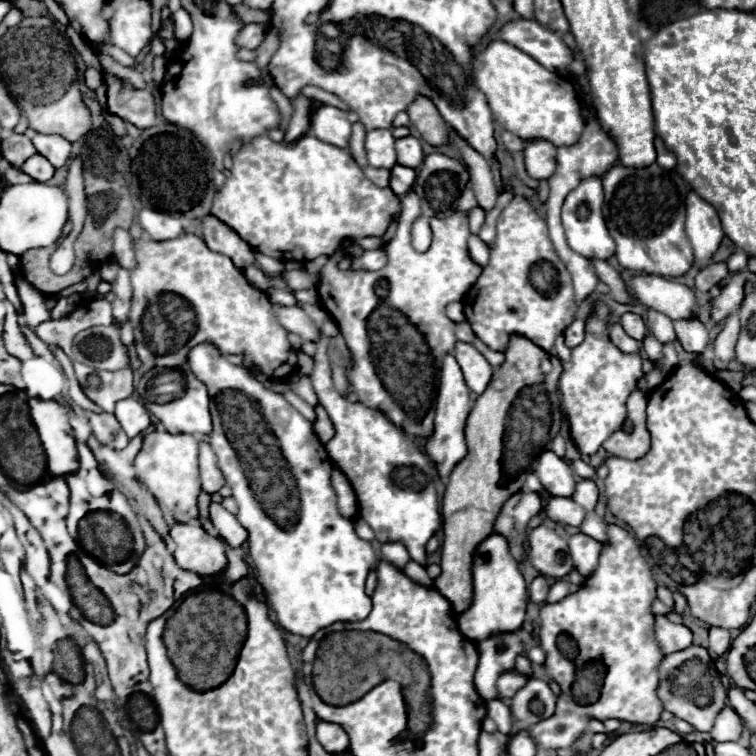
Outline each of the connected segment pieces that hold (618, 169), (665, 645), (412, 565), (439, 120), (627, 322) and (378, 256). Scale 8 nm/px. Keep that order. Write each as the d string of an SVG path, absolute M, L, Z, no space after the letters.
M614 164L602 176L602 186L606 192L602 212L610 236L616 242L618 262L628 270L652 272L668 278L686 274L694 262L694 254L684 232L684 202L690 192L684 178L674 170L662 170L658 164L644 170Z
M656 616L654 638L660 644L664 656L692 646L692 630L684 624L670 622L666 616Z
M410 560L410 562L406 564L406 568L404 568L404 574L406 574L408 578L412 578L414 582L422 584L422 586L432 586L432 584L434 584L434 582L432 582L432 578L426 574L426 568L424 568L422 564L414 562L414 560Z
M416 96L406 112L410 116L410 122L418 128L418 132L422 134L422 138L428 144L442 146L448 142L450 130L448 130L444 118L440 116L436 104L432 104L432 100L428 100L428 96Z
M634 312L622 314L620 324L622 324L622 328L626 330L626 334L632 336L634 340L642 340L642 338L646 336L646 324L644 324L644 320L642 320L642 316L638 316L638 314L634 314Z
M378 248L378 250L362 252L362 256L352 260L350 268L352 270L380 270L384 264L386 264L386 252L384 248Z

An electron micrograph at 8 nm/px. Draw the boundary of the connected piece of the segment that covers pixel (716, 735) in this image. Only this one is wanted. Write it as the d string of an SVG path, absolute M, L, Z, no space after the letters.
M724 706L716 720L714 720L714 726L710 730L710 736L716 740L716 742L726 742L726 740L738 740L742 736L742 720L740 716L736 714L734 708L730 706Z

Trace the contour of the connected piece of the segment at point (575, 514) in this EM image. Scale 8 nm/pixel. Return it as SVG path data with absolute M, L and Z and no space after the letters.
M550 498L550 502L544 506L542 514L560 524L570 524L570 526L580 526L586 512L570 498Z

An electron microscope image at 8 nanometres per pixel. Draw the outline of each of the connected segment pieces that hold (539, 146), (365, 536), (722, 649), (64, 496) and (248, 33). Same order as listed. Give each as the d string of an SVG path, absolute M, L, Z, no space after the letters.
M530 140L524 148L526 170L536 180L548 180L556 170L556 146L548 140Z
M356 518L354 526L356 526L356 534L358 534L362 540L368 540L368 542L374 540L374 532L372 532L372 528L370 528L362 518Z
M710 628L710 652L714 656L722 656L728 652L732 644L732 636L730 636L730 630L724 630L724 628Z
M54 476L52 480L44 482L44 484L42 484L42 490L44 490L44 494L52 496L58 504L68 504L70 490L68 490L68 484L66 484L64 476Z
M248 24L244 26L238 36L236 36L236 44L238 48L258 48L258 44L264 40L264 30L258 26L258 24Z

